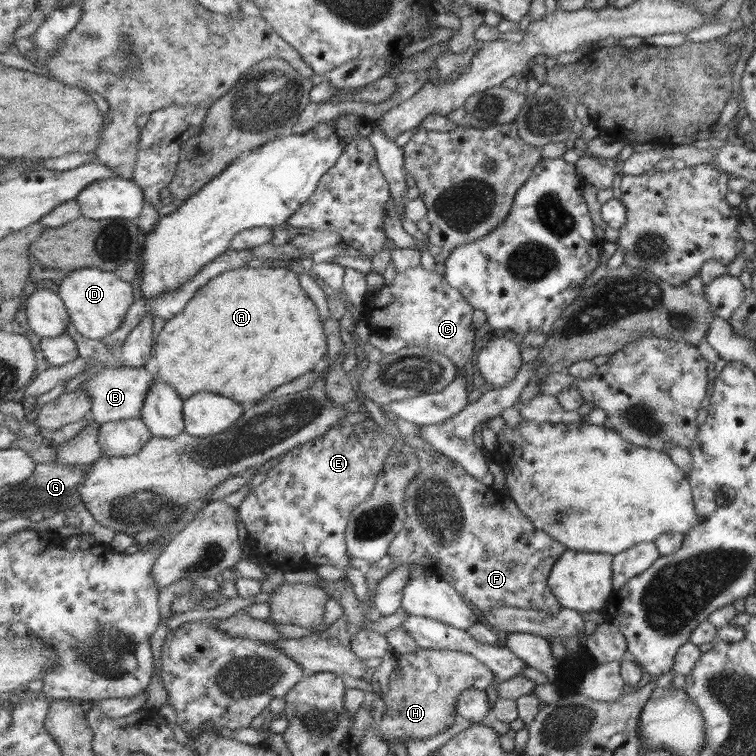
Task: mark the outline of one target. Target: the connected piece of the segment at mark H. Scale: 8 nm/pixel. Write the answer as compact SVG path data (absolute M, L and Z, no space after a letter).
M419 649L419 652L399 655L400 669L393 672L388 691L381 696L386 710L380 720L379 733L385 741L409 738L425 740L441 734L455 724L458 702L468 688L487 690L496 674L477 657L457 649Z

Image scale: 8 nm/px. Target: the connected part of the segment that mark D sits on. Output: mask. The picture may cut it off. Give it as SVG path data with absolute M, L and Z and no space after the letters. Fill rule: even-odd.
M80 268L66 272L58 286L58 293L66 304L72 324L79 333L93 340L103 340L122 327L129 312L128 308L131 308L135 300L135 290L130 282L114 272L100 268Z

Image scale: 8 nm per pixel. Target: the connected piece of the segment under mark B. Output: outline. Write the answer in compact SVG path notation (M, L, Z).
M125 364L116 369L105 366L102 371L81 384L77 390L91 395L93 399L91 416L97 420L97 423L111 423L131 418L142 419L147 394L151 392L151 386L157 379L155 368L133 368Z

